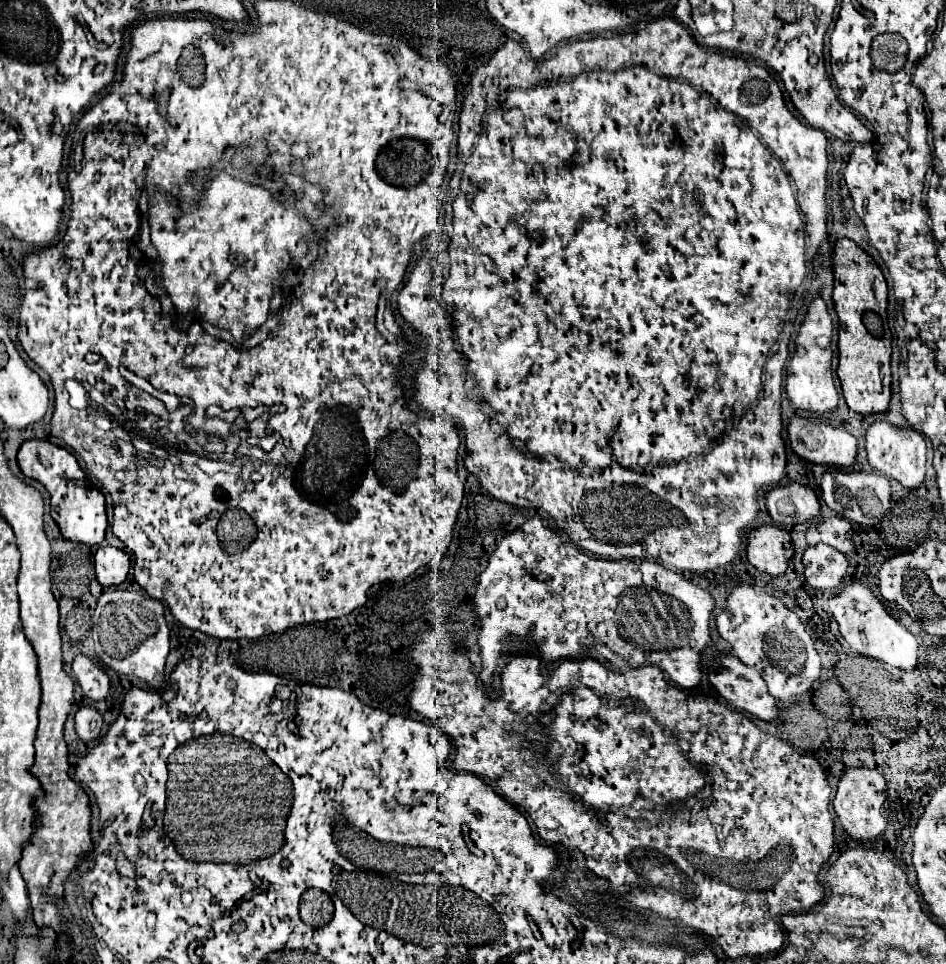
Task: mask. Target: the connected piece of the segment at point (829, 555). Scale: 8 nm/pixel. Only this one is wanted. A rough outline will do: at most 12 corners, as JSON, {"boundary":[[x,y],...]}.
{"boundary":[[827,544],[807,546],[805,580],[817,590],[839,588],[849,566]]}

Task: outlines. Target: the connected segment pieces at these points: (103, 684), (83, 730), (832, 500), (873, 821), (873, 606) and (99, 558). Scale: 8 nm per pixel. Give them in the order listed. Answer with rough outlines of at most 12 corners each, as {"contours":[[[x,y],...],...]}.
{"contours":[[[85,654],[73,672],[91,700],[109,692],[109,676]],[[81,706],[75,730],[83,742],[97,740],[103,718],[95,706]],[[829,470],[825,504],[841,518],[875,526],[891,508],[887,476]],[[847,768],[833,800],[855,840],[877,840],[887,826],[885,778]],[[859,582],[830,598],[855,652],[915,670],[919,646]],[[109,544],[95,552],[101,586],[111,588],[127,578],[129,556]]]}

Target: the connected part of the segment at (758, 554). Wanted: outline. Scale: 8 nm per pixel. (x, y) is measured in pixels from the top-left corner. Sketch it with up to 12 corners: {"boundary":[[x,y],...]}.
{"boundary":[[779,526],[747,534],[747,560],[761,572],[785,574],[791,536]]}

